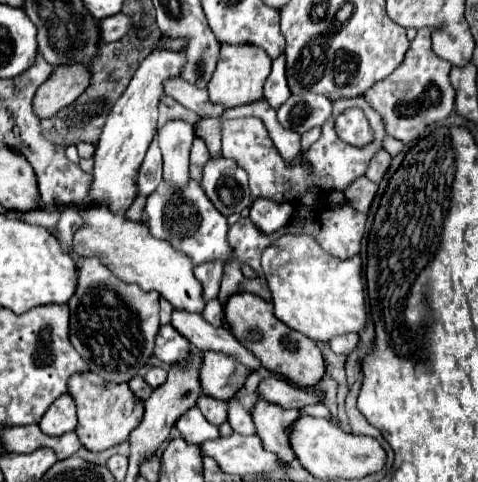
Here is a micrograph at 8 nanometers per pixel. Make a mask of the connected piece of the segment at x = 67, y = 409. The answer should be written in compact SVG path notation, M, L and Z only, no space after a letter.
M64 393L48 407L40 421L40 429L46 435L62 435L74 431L74 427L76 427L76 405L74 399L68 393Z

